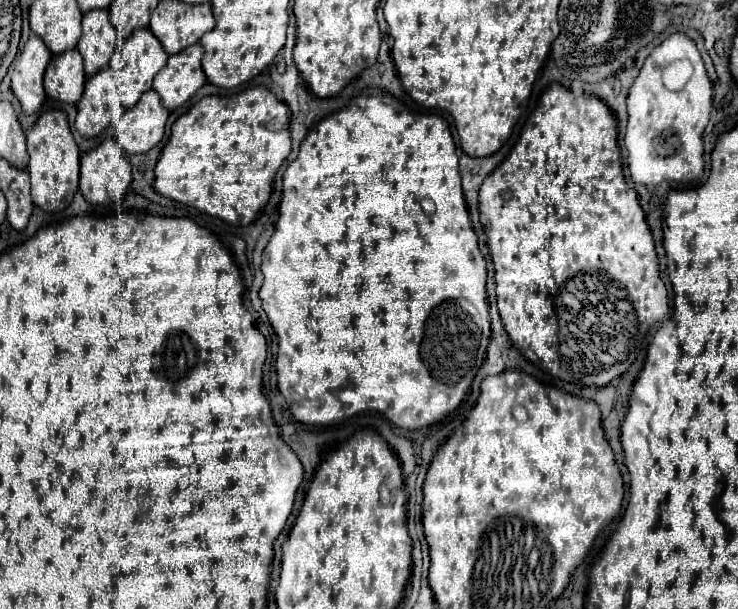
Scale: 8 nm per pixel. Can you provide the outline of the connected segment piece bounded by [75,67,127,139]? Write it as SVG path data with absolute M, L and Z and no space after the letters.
M105 67L97 75L89 77L81 101L77 103L77 131L91 139L97 137L111 123L110 110L125 109L121 103L119 81L115 71Z

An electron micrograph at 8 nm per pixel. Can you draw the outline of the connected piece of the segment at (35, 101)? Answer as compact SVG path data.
M31 35L19 59L15 61L11 89L19 99L25 115L37 113L45 101L43 73L49 59L51 59L51 51L45 47L45 43L37 35Z

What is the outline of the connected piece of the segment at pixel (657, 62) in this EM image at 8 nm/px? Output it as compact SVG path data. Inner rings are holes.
M681 33L671 35L665 39L659 47L653 49L651 57L645 61L639 77L635 79L631 93L627 97L627 111L629 111L629 121L627 121L627 135L625 135L625 147L629 151L629 171L635 183L639 185L659 185L661 181L697 181L703 177L705 171L705 161L703 161L703 131L709 123L711 115L711 81L707 77L705 65L701 61L701 55L691 39L687 39ZM679 59L689 59L693 65L693 75L687 81L687 85L681 91L669 91L669 89L657 89L657 81L661 79L663 67L679 61Z

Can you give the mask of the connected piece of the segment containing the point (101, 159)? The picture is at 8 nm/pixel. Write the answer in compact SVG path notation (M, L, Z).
M115 137L105 139L99 147L91 149L81 157L79 191L89 203L93 205L120 203L126 196L129 183L131 183L131 164L123 149L119 149L119 143L115 141Z

